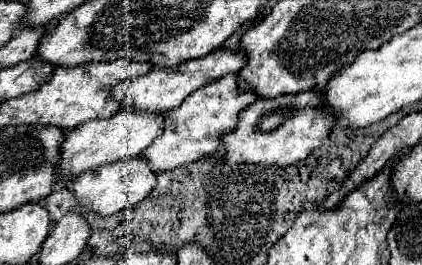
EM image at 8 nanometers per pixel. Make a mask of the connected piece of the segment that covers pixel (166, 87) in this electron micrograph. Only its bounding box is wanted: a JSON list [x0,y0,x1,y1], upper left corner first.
[113,48,245,112]

